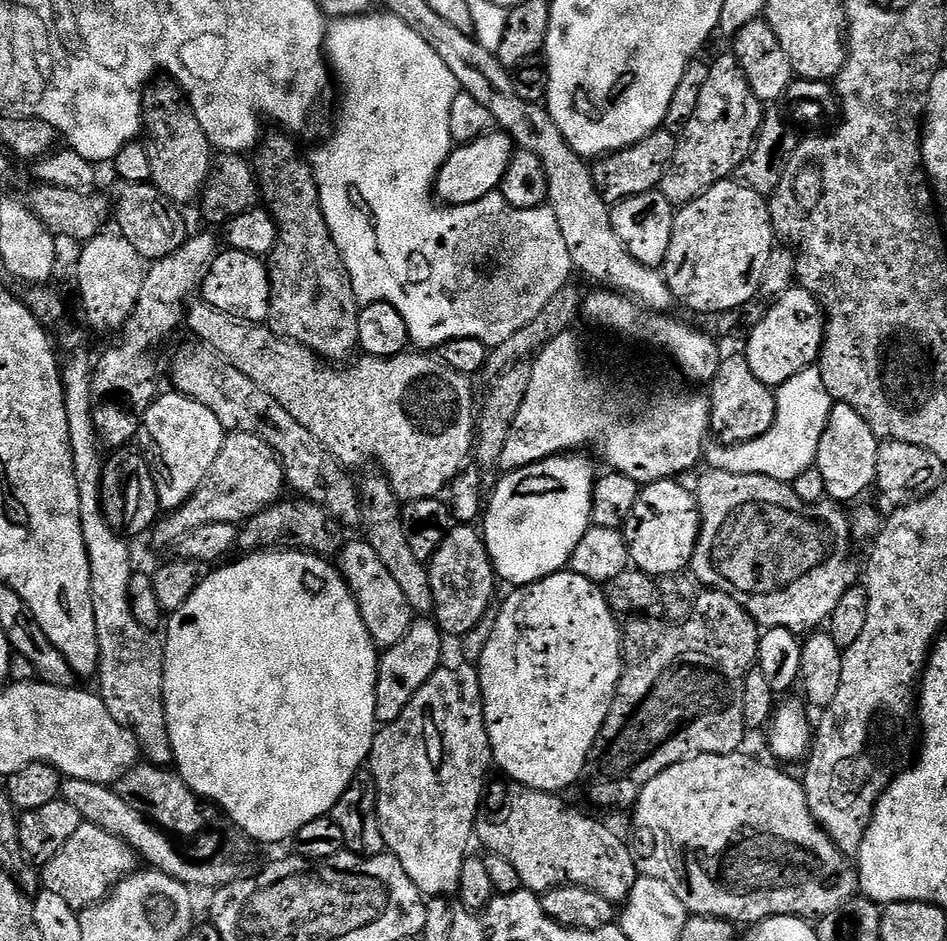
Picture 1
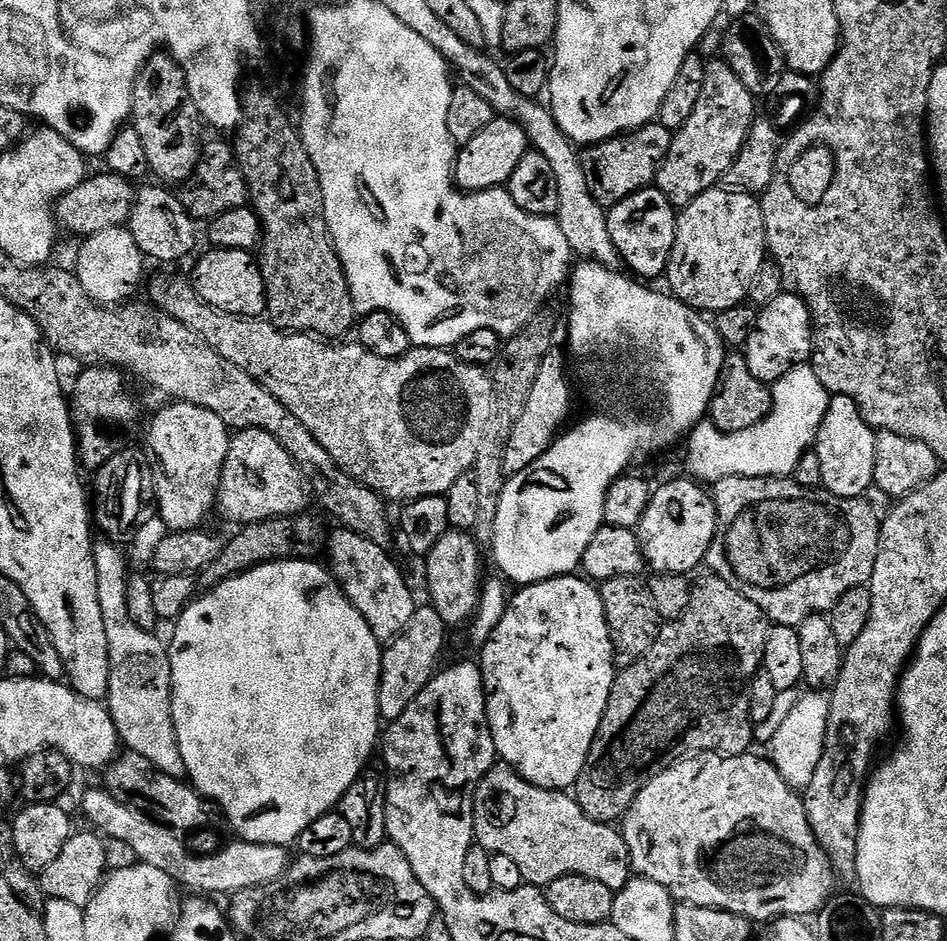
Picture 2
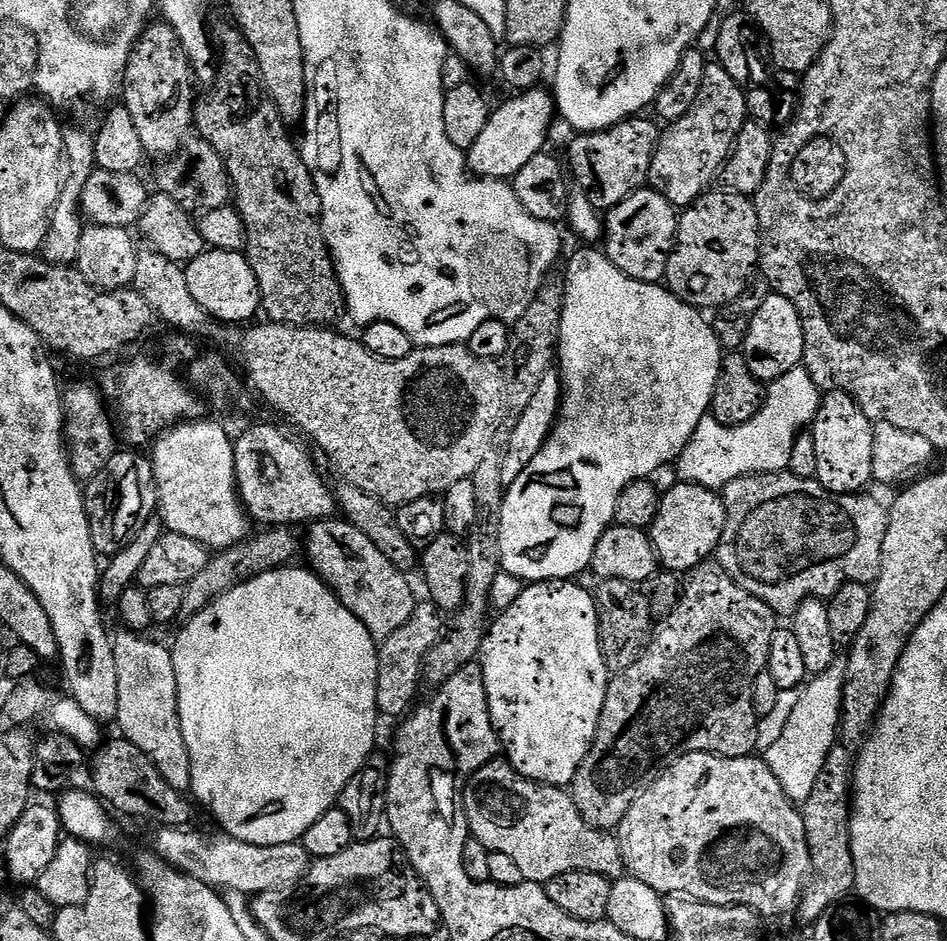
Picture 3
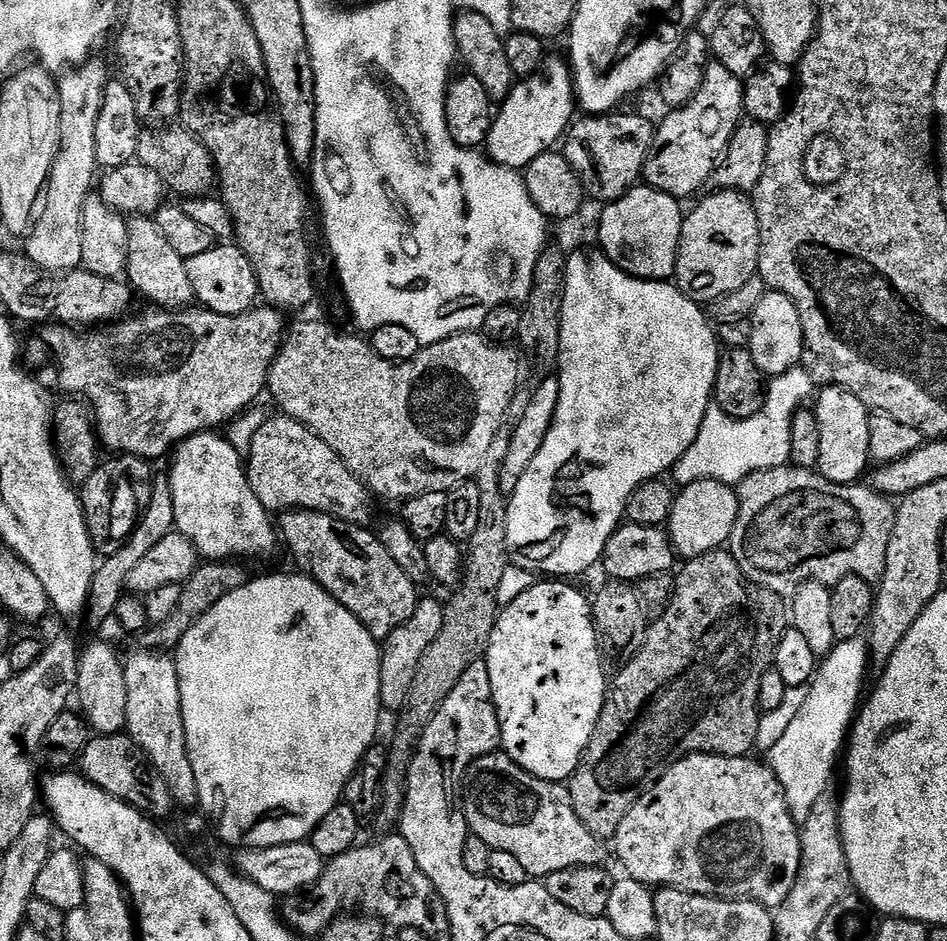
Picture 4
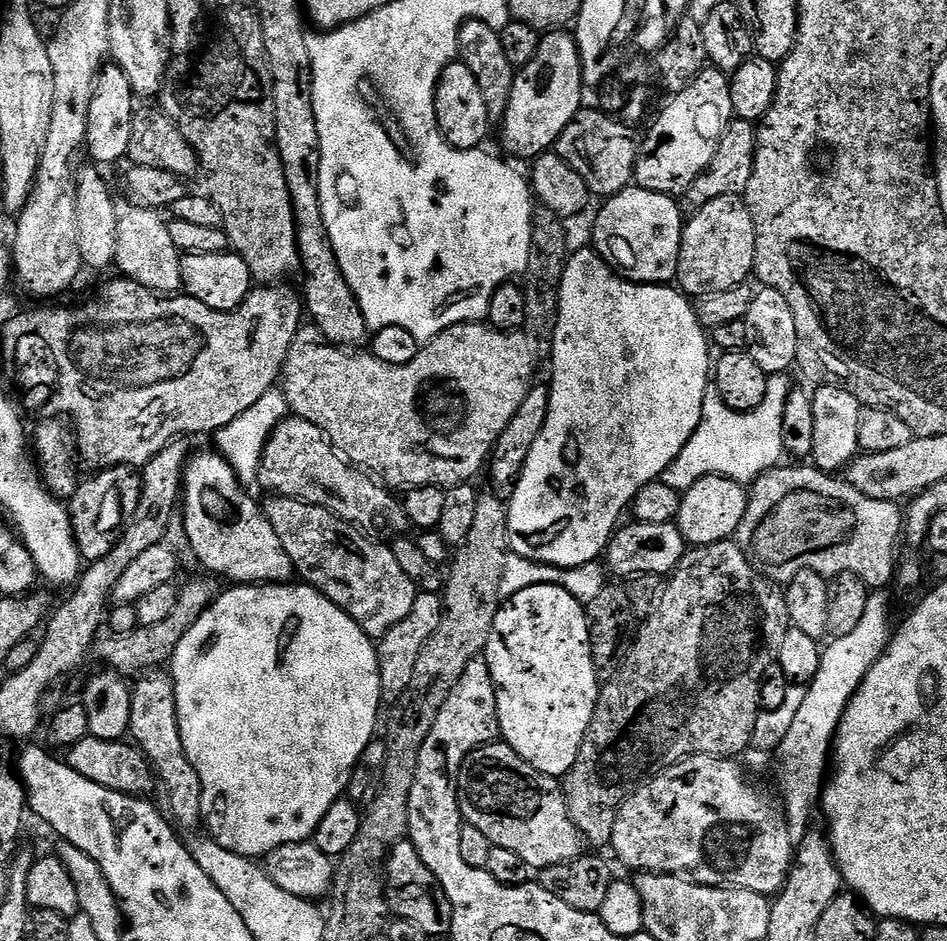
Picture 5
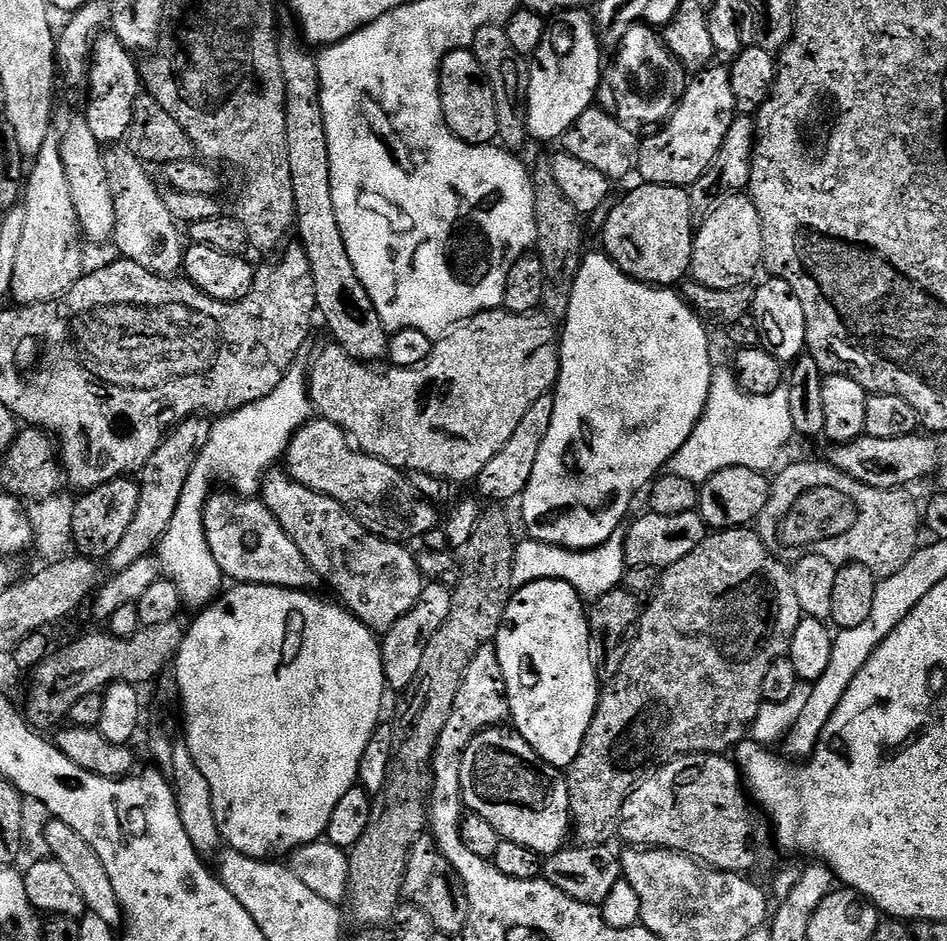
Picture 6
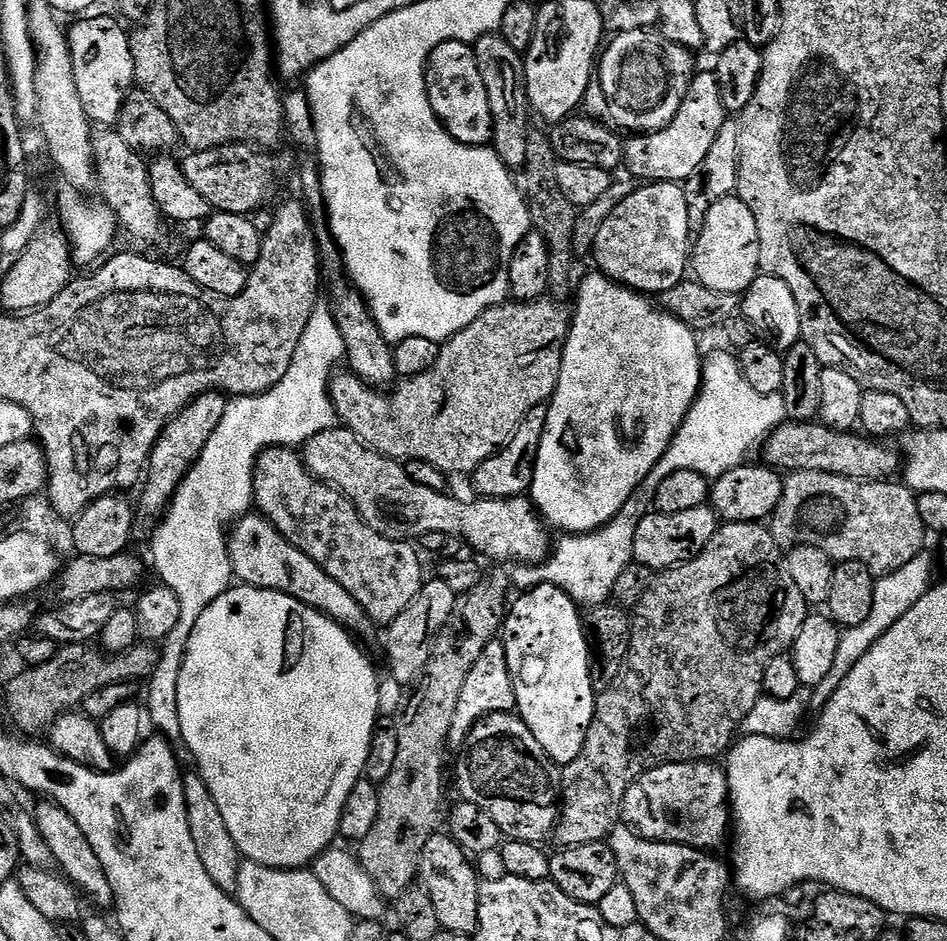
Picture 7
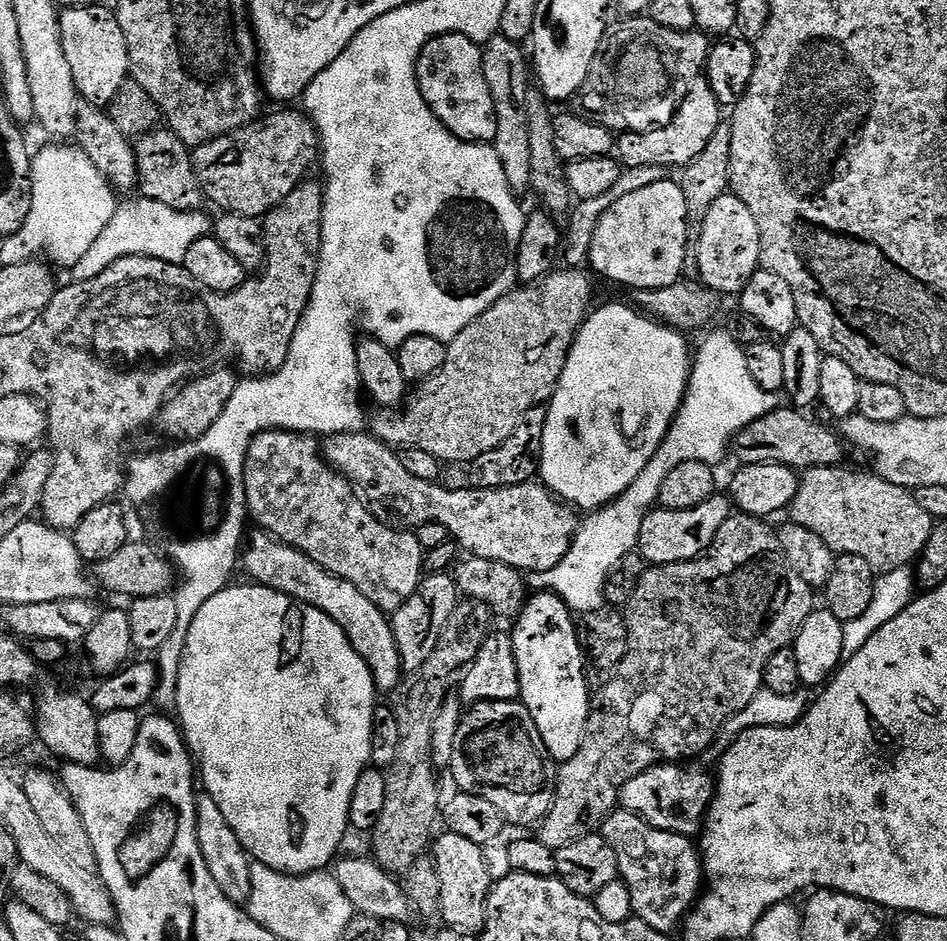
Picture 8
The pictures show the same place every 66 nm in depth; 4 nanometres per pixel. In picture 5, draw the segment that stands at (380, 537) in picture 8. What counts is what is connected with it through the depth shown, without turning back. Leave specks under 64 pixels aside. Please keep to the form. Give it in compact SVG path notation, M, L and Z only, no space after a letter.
M290 496L272 498L266 511L299 575L301 572L307 583L354 618L373 641L378 642L410 614L418 584L402 570L387 543L379 544L379 539L365 534L329 508Z

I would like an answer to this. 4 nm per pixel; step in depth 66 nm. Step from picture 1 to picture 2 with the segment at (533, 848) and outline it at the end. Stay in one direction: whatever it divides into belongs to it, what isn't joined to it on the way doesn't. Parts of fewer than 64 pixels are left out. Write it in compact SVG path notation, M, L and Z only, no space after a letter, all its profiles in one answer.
M497 762L481 778L476 786L476 796L472 800L472 813L476 827L475 843L492 854L506 854L506 858L510 858L517 864L518 870L522 870L525 885L546 886L554 882L554 878L581 876L594 878L594 882L602 882L617 893L633 879L632 859L623 831L617 830L611 824L599 824L590 819L582 806L578 806L575 795L554 788L539 788L526 782L509 764Z

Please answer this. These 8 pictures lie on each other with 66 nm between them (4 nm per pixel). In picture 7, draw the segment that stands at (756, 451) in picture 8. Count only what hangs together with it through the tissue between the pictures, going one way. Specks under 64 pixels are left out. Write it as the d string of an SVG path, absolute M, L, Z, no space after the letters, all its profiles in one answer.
M793 420L780 424L768 435L767 440L762 445L763 463L769 468L793 472L821 472L822 474L838 474L851 480L867 480L869 482L888 482L892 476L901 471L902 456L899 451L891 448L891 443L881 442L876 438L869 438L867 435L859 434L855 431L839 432L833 428L826 427L823 422L813 422L810 420Z

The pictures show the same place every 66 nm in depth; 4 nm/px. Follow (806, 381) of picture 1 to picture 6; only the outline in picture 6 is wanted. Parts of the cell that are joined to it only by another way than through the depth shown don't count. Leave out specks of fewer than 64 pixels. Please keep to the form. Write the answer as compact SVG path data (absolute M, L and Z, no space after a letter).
M717 367L712 373L710 394L706 398L702 418L696 423L690 438L686 438L686 442L678 450L678 454L674 454L674 458L670 458L670 462L666 465L666 472L669 476L686 478L698 486L709 480L714 474L718 474L718 470L727 468L749 468L755 472L767 473L768 467L779 458L780 451L787 446L788 439L793 439L793 436L787 387L781 386L778 390L765 396L752 396L736 383L736 377L731 367Z

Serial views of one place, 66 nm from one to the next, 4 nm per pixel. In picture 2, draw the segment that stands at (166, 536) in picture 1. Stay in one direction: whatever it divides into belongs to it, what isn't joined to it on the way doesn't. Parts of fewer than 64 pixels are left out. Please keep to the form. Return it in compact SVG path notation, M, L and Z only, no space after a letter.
M241 428L228 441L228 453L224 469L220 475L220 489L216 492L216 508L235 526L253 524L259 520L273 520L279 516L298 516L305 511L310 502L310 492L306 487L306 477L300 471L292 455L266 430Z

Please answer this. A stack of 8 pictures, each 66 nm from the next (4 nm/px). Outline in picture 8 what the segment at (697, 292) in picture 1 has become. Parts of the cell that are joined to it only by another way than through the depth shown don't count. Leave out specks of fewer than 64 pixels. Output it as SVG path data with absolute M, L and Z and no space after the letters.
M726 194L710 206L706 214L706 222L702 222L702 238L694 246L694 259L696 261L696 271L699 283L705 284L708 288L713 288L718 293L739 294L750 282L750 278L760 268L760 231L758 222L754 222L754 214L750 214L750 206L742 202L742 198Z

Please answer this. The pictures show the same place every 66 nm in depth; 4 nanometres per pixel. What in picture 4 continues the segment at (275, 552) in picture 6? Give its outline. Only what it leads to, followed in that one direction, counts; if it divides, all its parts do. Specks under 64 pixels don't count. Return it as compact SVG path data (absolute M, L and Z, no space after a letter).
M215 431L200 432L196 436L190 437L188 440L183 440L175 449L172 460L172 473L166 476L166 483L170 486L172 497L174 498L174 518L176 519L175 531L181 532L186 538L190 538L190 542L194 545L197 553L205 561L222 560L225 562L231 561L233 558L244 558L240 556L268 556L276 548L276 540L278 544L278 528L274 523L273 517L262 506L262 502L258 502L258 498L254 494L254 490L248 481L248 473L245 465L242 463L241 449L235 448L223 435L217 434Z

